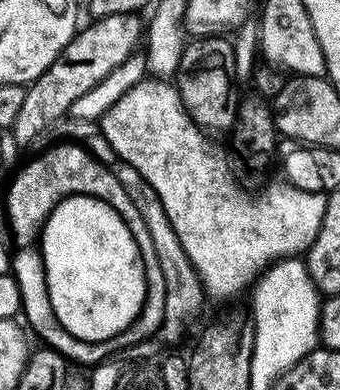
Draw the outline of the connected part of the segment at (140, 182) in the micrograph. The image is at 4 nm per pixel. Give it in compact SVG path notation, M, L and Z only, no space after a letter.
M67 116L62 119L58 130L60 136L63 137L60 139L70 140L72 143L84 146L94 158L99 159L101 164L105 164L105 168L109 168L109 172L113 172L113 176L117 176L117 180L121 180L121 188L125 188L125 192L129 192L129 200L133 200L133 204L137 204L137 212L141 212L141 217L145 219L145 228L149 228L149 236L153 236L153 249L157 252L157 264L161 264L161 273L165 276L165 288L167 289L165 292L165 320L157 338L158 341L163 342L177 341L185 330L187 317L202 304L205 287L199 281L199 273L189 260L173 224L169 224L169 216L162 207L157 192L153 192L153 188L147 183L145 176L126 162L113 148L113 144L109 144L109 140L103 134L103 127L98 121Z

